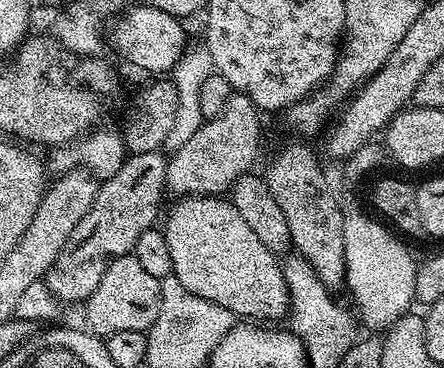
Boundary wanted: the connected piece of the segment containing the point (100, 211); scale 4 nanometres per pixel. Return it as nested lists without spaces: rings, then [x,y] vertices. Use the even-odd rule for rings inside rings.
[[[163,152],[131,154],[125,156],[114,175],[99,182],[90,211],[70,231],[70,239],[66,239],[62,251],[58,251],[58,259],[50,267],[46,284],[53,297],[62,303],[87,302],[94,287],[102,283],[102,275],[106,275],[106,267],[110,267],[113,259],[131,254],[138,235],[157,224],[160,199],[166,195],[167,170],[168,157]]]

